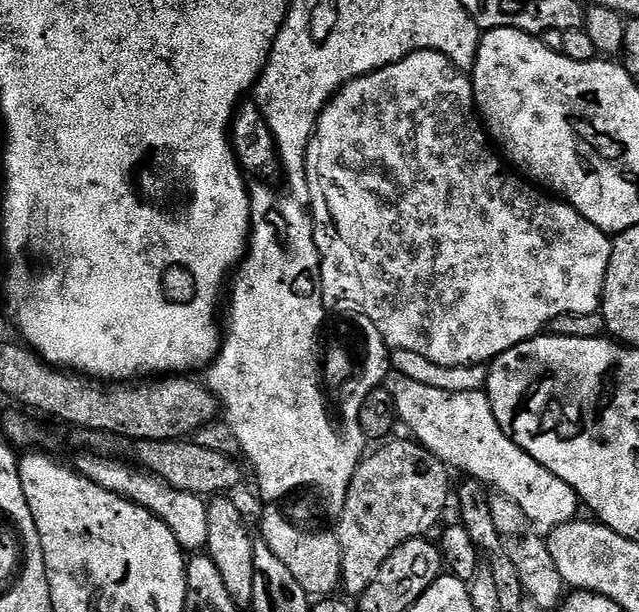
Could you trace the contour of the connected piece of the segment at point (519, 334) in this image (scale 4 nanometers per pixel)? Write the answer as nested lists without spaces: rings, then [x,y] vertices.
[[[416,51],[398,63],[352,79],[333,94],[333,100],[323,108],[317,119],[313,140],[305,150],[305,180],[308,182],[316,247],[331,249],[337,243],[339,249],[343,249],[341,253],[354,257],[366,294],[363,313],[371,317],[373,330],[381,334],[385,344],[393,351],[407,349],[444,367],[470,367],[472,363],[485,365],[524,339],[542,334],[555,317],[586,315],[600,308],[613,239],[603,229],[591,225],[591,221],[587,221],[587,217],[579,214],[569,203],[538,189],[512,170],[501,171],[502,156],[498,152],[497,156],[492,146],[494,144],[475,110],[472,78],[438,51]]]

